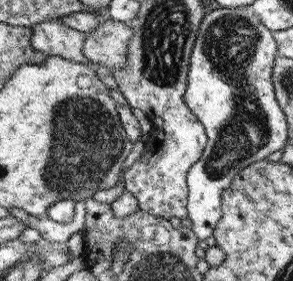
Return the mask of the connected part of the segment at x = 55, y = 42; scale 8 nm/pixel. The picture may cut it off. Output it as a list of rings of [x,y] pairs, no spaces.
[[[58,18],[35,23],[31,35],[31,46],[46,56],[59,55],[73,63],[89,63],[82,47],[87,38],[83,31],[63,25]]]

